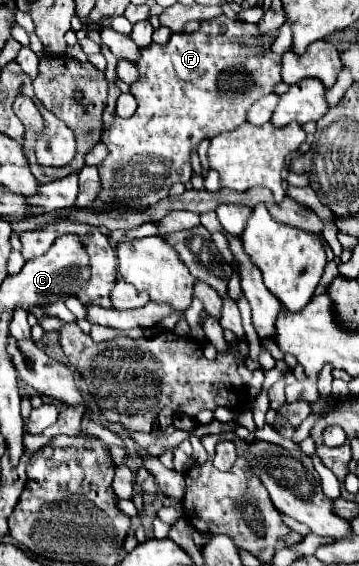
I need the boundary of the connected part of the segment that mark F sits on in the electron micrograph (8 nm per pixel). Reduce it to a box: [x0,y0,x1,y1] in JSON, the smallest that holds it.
[96,16,282,212]

